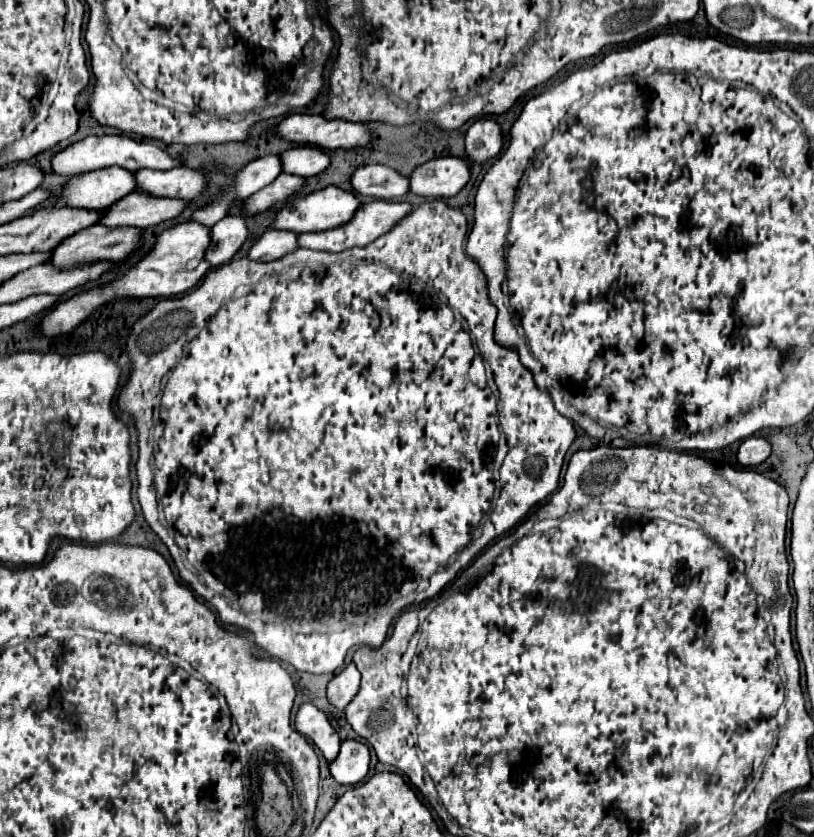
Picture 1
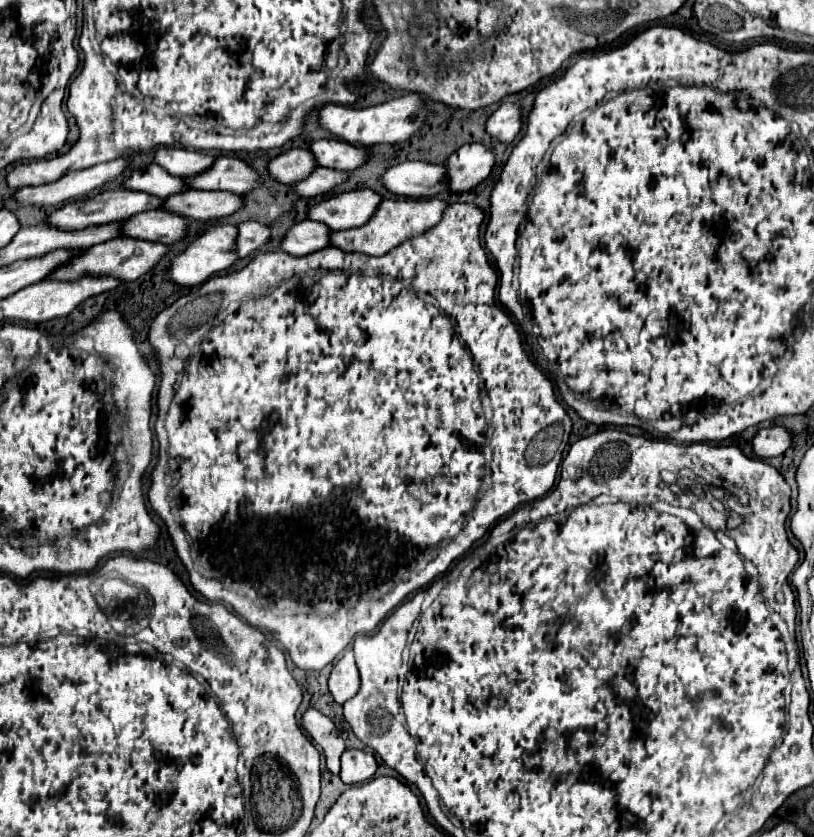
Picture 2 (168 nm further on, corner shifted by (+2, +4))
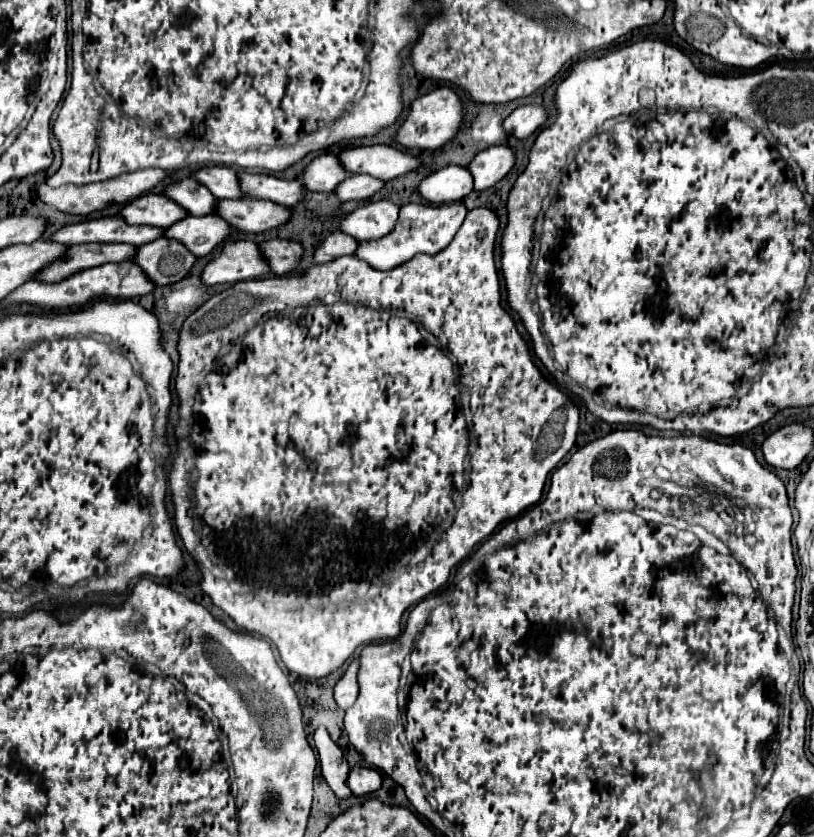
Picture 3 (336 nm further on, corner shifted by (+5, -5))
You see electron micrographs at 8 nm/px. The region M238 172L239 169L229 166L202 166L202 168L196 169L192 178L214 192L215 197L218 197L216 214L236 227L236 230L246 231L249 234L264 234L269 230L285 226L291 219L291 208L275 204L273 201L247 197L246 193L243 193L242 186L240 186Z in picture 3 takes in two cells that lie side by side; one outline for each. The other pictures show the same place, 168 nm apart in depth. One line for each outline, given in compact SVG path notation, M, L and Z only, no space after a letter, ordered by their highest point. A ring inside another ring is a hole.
M202 166L196 169L192 178L214 192L218 199L246 200L247 196L240 186L238 172L239 169L229 166Z
M247 197L246 200L218 199L216 214L238 231L264 234L285 226L292 211L273 201Z

